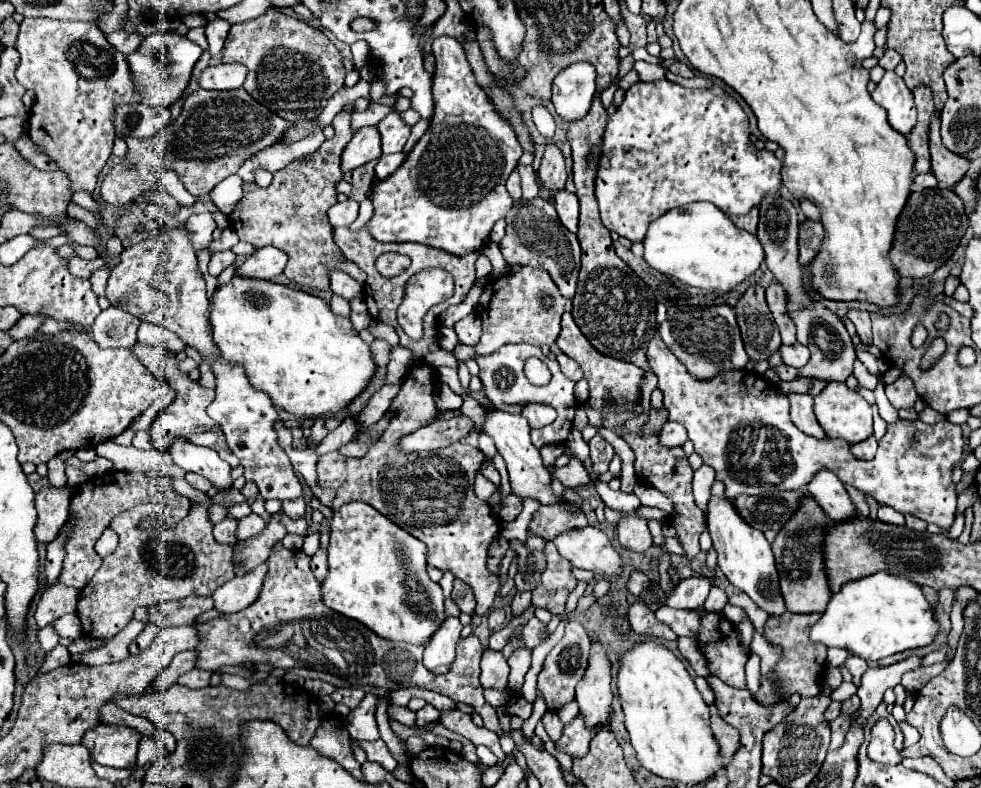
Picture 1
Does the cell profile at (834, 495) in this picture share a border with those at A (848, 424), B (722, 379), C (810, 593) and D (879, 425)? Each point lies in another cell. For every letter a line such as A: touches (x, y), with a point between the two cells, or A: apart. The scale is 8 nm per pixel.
A: apart
B: touches (829, 470)
C: touches (819, 506)
D: apart

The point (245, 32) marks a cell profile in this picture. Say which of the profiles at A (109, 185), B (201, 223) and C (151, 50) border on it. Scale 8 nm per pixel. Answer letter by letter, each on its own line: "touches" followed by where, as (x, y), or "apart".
A: touches (265, 106)
B: apart
C: apart

